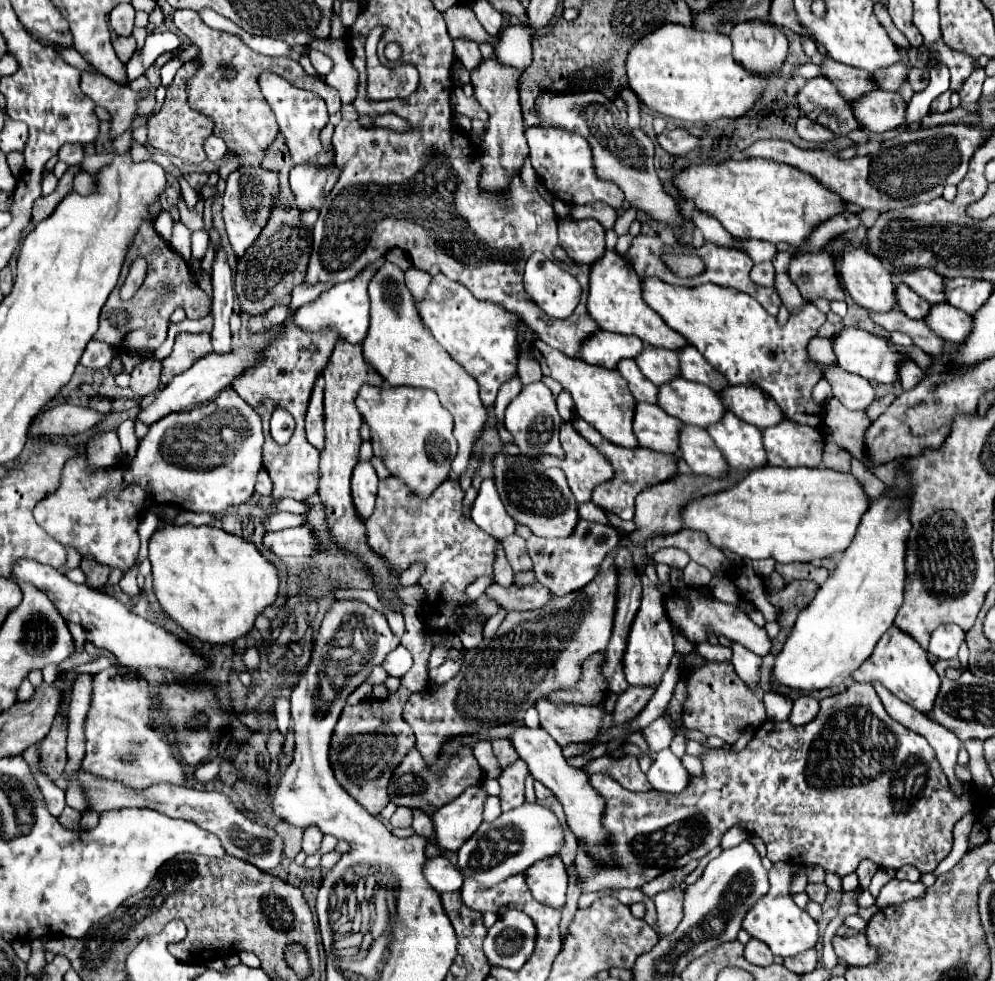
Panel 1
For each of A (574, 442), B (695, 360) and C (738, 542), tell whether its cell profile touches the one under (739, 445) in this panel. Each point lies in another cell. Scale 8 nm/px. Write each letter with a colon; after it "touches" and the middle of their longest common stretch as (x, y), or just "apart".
A: apart
B: apart
C: touches (754, 468)

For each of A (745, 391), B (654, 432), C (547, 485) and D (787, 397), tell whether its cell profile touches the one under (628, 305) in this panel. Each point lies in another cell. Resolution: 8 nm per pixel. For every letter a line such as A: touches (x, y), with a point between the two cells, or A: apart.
A: apart
B: apart
C: apart
D: touches (660, 316)

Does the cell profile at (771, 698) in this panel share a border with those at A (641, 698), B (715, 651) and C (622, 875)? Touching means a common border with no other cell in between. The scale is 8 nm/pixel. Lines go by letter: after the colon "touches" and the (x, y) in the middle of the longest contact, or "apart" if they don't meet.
A: apart
B: apart
C: touches (776, 720)

